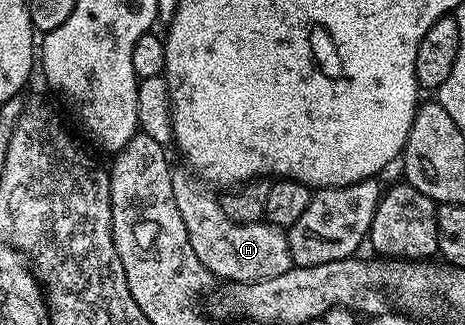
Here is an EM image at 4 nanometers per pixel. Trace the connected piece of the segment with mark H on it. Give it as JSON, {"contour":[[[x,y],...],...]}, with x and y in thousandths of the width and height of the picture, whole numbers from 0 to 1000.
{"contour":[[[376,514],[366,532],[370,609],[378,622],[378,646],[387,646],[387,671],[396,671],[396,708],[404,708],[404,745],[413,745],[422,794],[439,806],[458,849],[477,868],[538,874],[544,862],[594,855],[594,843],[619,834],[628,803],[617,717],[609,705],[570,683],[499,683],[499,671],[482,658],[471,606],[443,591],[452,588],[445,569],[415,529],[391,517]]]}

